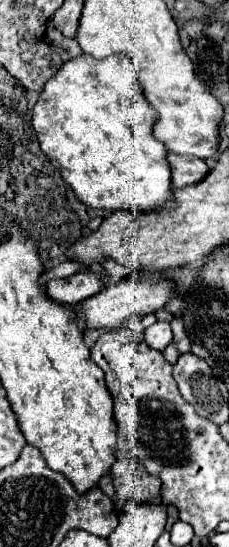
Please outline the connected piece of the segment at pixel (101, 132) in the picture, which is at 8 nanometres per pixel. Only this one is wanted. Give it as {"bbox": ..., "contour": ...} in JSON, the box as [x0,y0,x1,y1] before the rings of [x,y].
{"bbox":[32,54,208,212],"contour":[[[80,54],[64,62],[44,84],[32,108],[32,126],[42,152],[52,164],[54,160],[60,164],[64,180],[90,208],[146,212],[170,206],[172,186],[196,184],[208,172],[206,162],[194,156],[174,152],[166,156],[166,146],[152,136],[154,110],[146,104],[136,74],[138,66],[124,54],[112,54],[104,60]]]}

